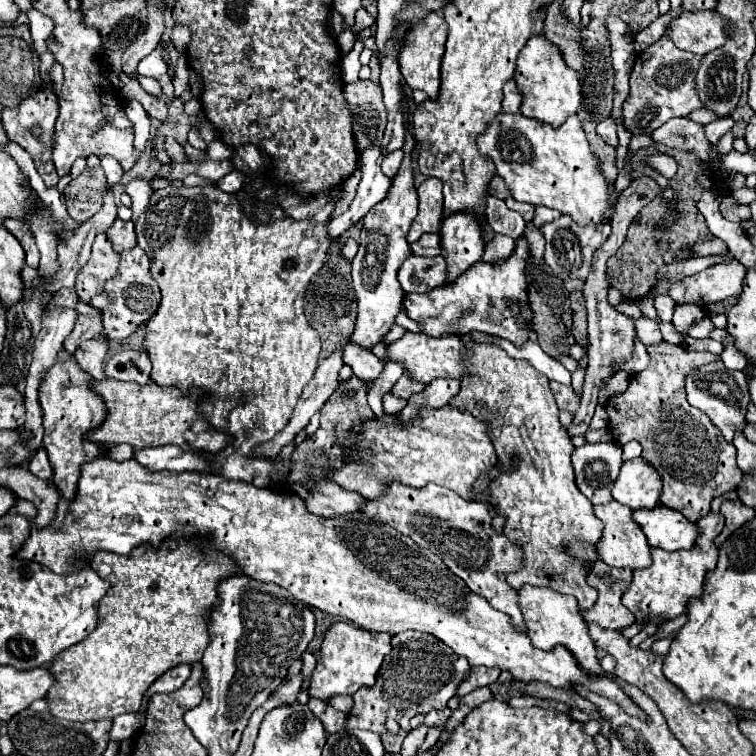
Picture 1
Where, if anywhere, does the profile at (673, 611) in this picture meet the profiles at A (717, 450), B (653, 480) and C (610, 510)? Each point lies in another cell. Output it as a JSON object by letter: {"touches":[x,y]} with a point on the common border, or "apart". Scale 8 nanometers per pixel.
{"A":{"touches":[702,516]},"B":"apart","C":{"touches":[646,566]}}

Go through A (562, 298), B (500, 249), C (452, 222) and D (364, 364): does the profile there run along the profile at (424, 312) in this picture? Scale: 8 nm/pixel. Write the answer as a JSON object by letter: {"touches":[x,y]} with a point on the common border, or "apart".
{"A":{"touches":[527,298]},"B":{"touches":[512,252]},"C":{"touches":[463,272]},"D":"apart"}

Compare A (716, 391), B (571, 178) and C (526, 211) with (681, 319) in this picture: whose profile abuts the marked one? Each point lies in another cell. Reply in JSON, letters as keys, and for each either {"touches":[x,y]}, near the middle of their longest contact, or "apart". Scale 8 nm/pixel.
{"A":"apart","B":"apart","C":"apart"}

